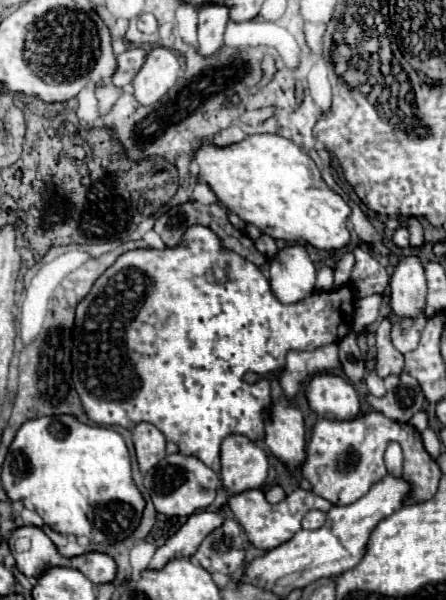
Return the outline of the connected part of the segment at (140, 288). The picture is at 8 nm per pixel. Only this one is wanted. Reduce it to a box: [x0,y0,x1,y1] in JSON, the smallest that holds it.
[72,225,354,473]

